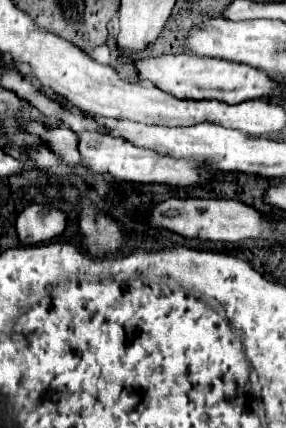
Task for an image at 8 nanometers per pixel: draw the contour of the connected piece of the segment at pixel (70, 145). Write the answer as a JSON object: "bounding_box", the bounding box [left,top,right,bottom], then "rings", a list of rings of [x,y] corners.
{"bounding_box":[24,122,80,164],"rings":[[[26,122],[24,124],[28,132],[36,134],[38,138],[42,138],[46,144],[50,144],[54,148],[54,152],[58,152],[68,164],[76,164],[80,160],[78,154],[78,138],[74,132],[70,132],[68,128],[56,128],[56,130],[46,130],[42,124],[38,122]]]}

